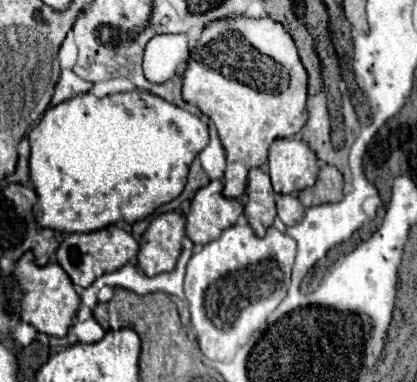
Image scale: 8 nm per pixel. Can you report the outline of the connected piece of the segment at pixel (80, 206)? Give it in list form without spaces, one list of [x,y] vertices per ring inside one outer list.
[[[135,88],[131,92],[119,92],[119,94],[111,94],[111,96],[103,96],[103,98],[97,98],[95,94],[87,92],[87,94],[79,94],[71,100],[65,100],[57,106],[49,108],[43,114],[41,122],[29,132],[29,144],[31,144],[29,174],[31,174],[33,186],[35,186],[35,192],[37,192],[37,198],[39,198],[35,208],[33,208],[37,222],[43,228],[51,228],[51,230],[59,230],[59,232],[95,232],[95,230],[101,230],[101,228],[115,224],[115,222],[121,222],[121,220],[127,222],[127,224],[139,222],[139,220],[147,218],[155,208],[159,208],[159,206],[171,202],[173,198],[177,198],[185,188],[185,180],[187,180],[191,162],[209,144],[209,130],[207,130],[207,124],[201,118],[197,118],[195,114],[191,114],[191,112],[151,94],[149,90]]]

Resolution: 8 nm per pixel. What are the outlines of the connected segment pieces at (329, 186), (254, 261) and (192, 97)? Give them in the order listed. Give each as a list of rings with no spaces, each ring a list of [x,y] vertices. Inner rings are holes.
[[[323,166],[319,170],[315,186],[299,192],[299,200],[305,208],[327,202],[339,202],[341,198],[343,198],[343,176],[335,166]]]
[[[279,212],[263,238],[255,236],[251,226],[233,224],[223,234],[193,254],[185,274],[185,296],[189,302],[191,324],[201,352],[211,360],[231,362],[235,352],[247,344],[249,336],[265,324],[289,290],[291,266],[297,244],[282,231]]]
[[[237,16],[233,20],[217,20],[201,32],[195,50],[191,50],[189,66],[183,72],[183,98],[189,104],[197,106],[203,114],[207,114],[217,126],[221,144],[227,154],[223,194],[227,198],[239,198],[245,194],[249,170],[259,168],[267,162],[267,150],[271,142],[277,138],[295,136],[307,122],[307,72],[299,60],[293,38],[285,32],[285,28],[279,22],[271,18],[255,20],[247,16]],[[263,80],[287,80],[287,86],[281,86],[279,92],[265,92],[259,90]]]

